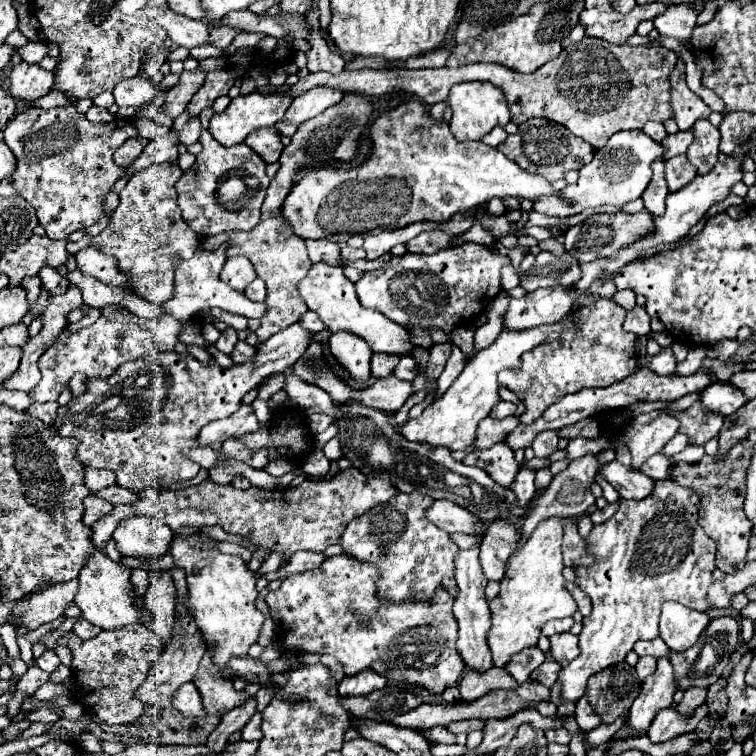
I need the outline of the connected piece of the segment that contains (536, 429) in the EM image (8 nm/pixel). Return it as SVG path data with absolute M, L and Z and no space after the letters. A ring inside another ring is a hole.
M700 366L694 374L688 374L688 376L680 376L680 374L660 376L660 374L652 372L650 368L640 368L640 370L636 370L634 376L628 376L626 380L622 380L622 382L618 382L618 384L612 384L610 388L582 390L582 392L564 396L562 400L558 400L558 404L552 404L534 424L530 424L530 426L518 424L518 428L516 428L512 434L508 434L506 444L508 444L512 450L526 448L526 446L532 444L534 436L538 436L538 434L544 432L544 430L560 430L560 428L568 426L568 424L580 422L580 420L584 420L584 418L590 418L590 416L594 416L596 412L626 408L626 406L632 404L632 402L642 402L642 400L648 400L648 402L656 402L656 400L662 400L662 402L678 400L678 398L682 398L682 396L686 396L686 394L704 390L706 386L712 384L712 378L714 378L714 372L712 372L710 368L706 368L706 366Z

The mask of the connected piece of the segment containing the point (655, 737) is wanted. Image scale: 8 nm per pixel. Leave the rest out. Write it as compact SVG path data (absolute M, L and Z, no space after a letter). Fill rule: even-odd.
M707 703L696 708L691 716L682 716L674 708L662 708L658 712L658 716L654 718L654 722L650 724L650 728L648 728L648 738L652 742L666 742L666 740L670 740L674 736L694 732L696 724L708 715Z

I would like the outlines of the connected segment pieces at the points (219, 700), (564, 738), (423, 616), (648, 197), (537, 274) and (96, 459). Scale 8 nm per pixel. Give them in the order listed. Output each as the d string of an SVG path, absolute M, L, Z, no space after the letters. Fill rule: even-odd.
M208 654L202 658L192 682L202 696L206 714L222 716L230 708L236 708L238 704L244 704L248 700L248 696L244 692L234 690L232 680L218 680L218 676L214 676L214 666L212 666Z
M552 728L552 730L546 730L546 738L550 742L558 742L558 744L568 744L572 734L566 730L566 728Z
M346 554L326 558L318 568L292 574L282 580L282 586L276 592L266 596L266 604L280 612L282 622L282 638L292 652L316 652L316 654L332 654L342 666L346 676L354 676L366 668L382 674L388 682L416 684L432 694L442 694L446 686L454 686L464 674L464 662L456 650L458 640L458 624L452 614L454 598L438 588L432 600L402 600L402 604L378 604L374 600L374 568L370 564L362 564ZM354 612L362 616L370 616L370 620L354 622Z
M656 160L652 164L652 180L648 184L648 188L642 194L644 206L650 214L660 216L666 208L666 196L668 196L668 186L666 186L666 178L664 178L664 160Z
M540 252L536 256L534 266L528 270L528 278L520 282L522 288L528 292L538 288L552 288L552 286L574 286L582 278L582 270L578 262L568 256L554 256L550 252Z
M300 322L292 324L290 328L270 336L270 340L258 348L258 356L250 360L250 364L234 364L232 368L220 368L216 362L206 366L190 354L150 352L138 360L132 360L130 364L122 364L122 368L118 368L118 372L106 380L88 380L86 394L82 398L74 398L68 406L60 406L54 426L58 426L60 436L72 436L82 442L78 446L78 460L84 466L112 470L116 474L116 482L122 488L140 492L150 486L192 480L200 472L200 464L186 458L182 450L198 448L198 434L202 426L236 412L248 390L262 384L262 380L266 380L270 374L288 370L306 352L312 336L314 334Z

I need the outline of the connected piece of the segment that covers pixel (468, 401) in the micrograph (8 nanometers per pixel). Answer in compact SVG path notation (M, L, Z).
M572 308L562 320L558 320L554 324L544 324L544 326L536 326L530 330L502 330L500 336L488 348L480 350L466 362L462 374L452 382L452 386L440 398L436 398L422 412L420 418L408 420L404 426L400 426L404 436L408 440L428 442L432 446L446 446L450 450L470 448L476 440L478 422L482 418L486 418L490 414L490 410L500 402L498 390L502 388L502 384L498 382L498 372L504 368L512 368L514 372L518 372L518 368L522 366L520 358L524 352L528 352L540 344L560 340L566 330L576 332L578 324L574 322L574 316L576 316L576 308Z

